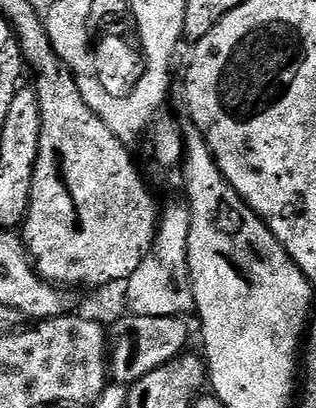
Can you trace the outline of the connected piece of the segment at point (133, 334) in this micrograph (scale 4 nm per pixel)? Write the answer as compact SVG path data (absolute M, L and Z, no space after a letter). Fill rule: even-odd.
M126 313L107 327L108 352L106 361L111 381L116 384L131 384L142 380L150 372L179 358L189 349L188 326L183 317L138 316Z

